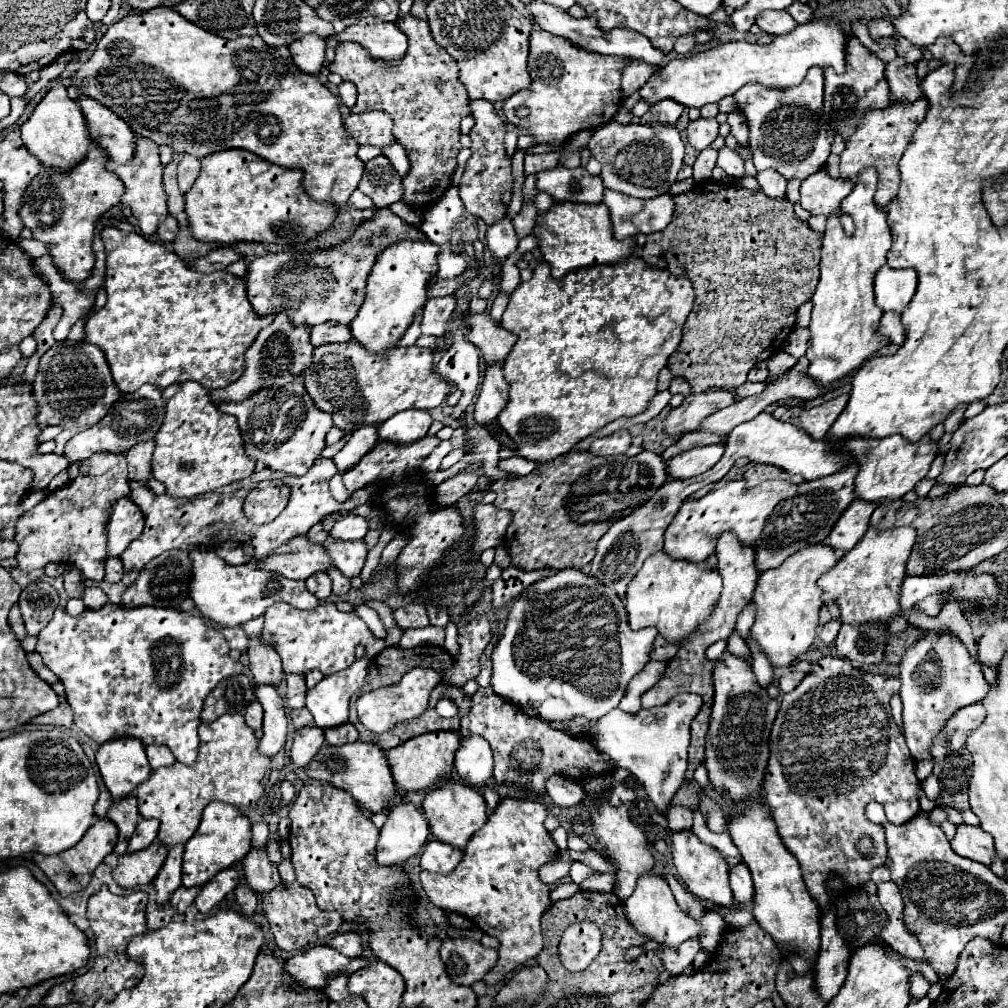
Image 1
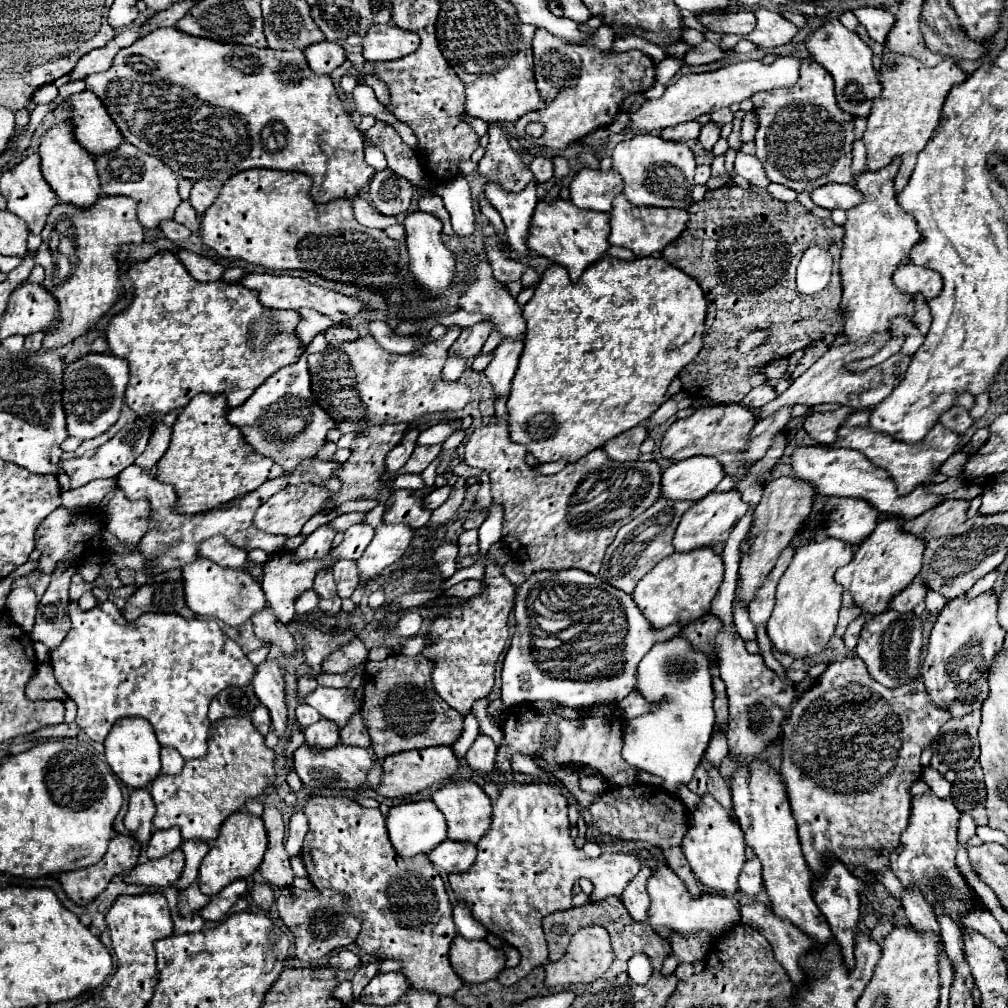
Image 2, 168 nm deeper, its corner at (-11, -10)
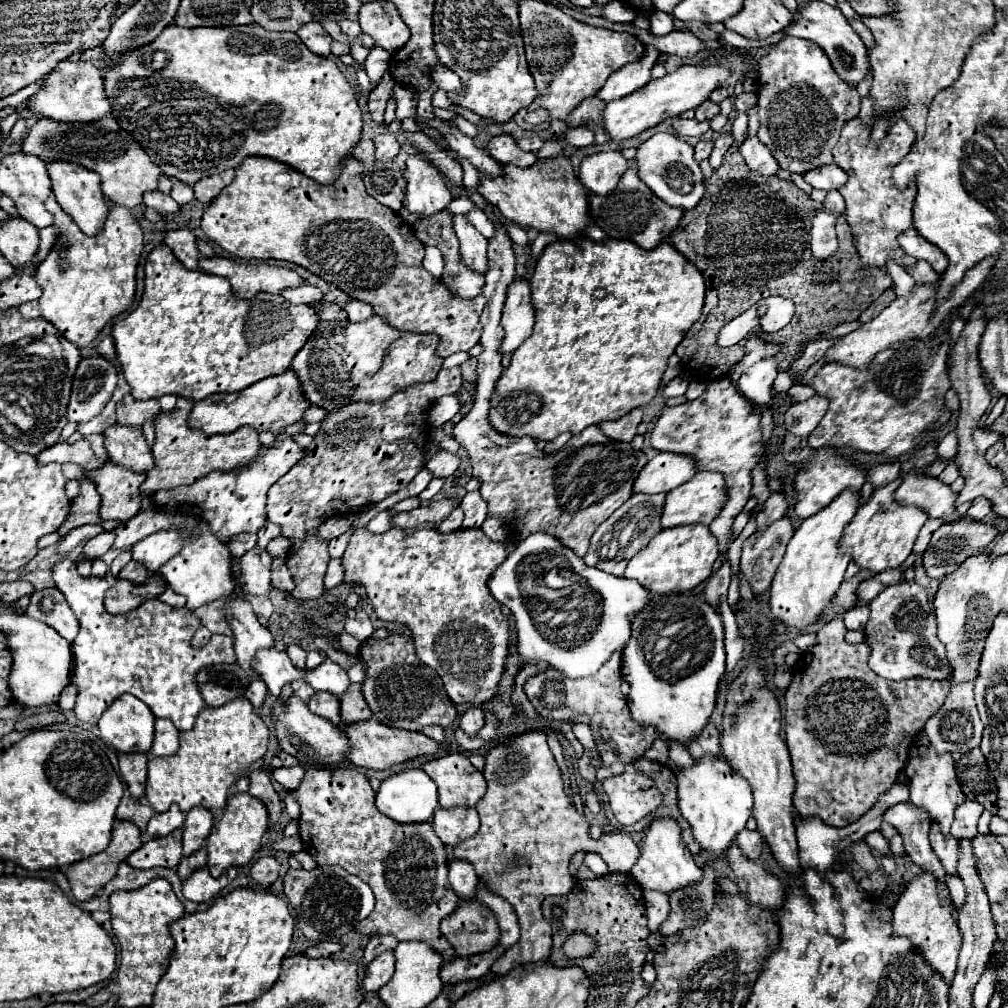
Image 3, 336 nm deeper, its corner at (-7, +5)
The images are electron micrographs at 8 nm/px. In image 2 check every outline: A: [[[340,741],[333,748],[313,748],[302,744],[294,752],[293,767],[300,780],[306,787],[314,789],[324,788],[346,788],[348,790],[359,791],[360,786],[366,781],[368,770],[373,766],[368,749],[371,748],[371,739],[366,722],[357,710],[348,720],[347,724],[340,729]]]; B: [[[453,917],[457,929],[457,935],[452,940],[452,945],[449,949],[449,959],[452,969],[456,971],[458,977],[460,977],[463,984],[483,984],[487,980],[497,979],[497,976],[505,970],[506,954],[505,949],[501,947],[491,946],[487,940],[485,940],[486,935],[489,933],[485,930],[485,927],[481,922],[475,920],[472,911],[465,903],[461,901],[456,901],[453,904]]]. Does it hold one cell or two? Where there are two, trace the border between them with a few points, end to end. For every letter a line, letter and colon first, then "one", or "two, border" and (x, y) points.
A: two, border (340, 743), (365, 747), (367, 749)
B: two, border (457, 934), (460, 933), (468, 939), (484, 939)

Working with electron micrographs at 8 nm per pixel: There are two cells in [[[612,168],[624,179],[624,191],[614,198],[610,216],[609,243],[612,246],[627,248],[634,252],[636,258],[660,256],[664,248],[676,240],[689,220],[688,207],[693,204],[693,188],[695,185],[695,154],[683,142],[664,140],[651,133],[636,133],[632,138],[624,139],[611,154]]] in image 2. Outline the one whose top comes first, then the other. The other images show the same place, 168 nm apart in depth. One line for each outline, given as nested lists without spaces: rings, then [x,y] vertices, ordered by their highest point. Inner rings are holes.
[[[636,133],[624,139],[611,154],[612,168],[624,179],[624,196],[636,206],[688,209],[693,204],[695,154],[683,142],[664,140],[651,133]]]
[[[624,193],[618,194],[614,198],[609,216],[611,226],[610,245],[622,246],[622,248],[631,250],[636,258],[660,256],[664,248],[667,248],[668,244],[682,234],[689,220],[687,209],[636,206],[630,203]]]

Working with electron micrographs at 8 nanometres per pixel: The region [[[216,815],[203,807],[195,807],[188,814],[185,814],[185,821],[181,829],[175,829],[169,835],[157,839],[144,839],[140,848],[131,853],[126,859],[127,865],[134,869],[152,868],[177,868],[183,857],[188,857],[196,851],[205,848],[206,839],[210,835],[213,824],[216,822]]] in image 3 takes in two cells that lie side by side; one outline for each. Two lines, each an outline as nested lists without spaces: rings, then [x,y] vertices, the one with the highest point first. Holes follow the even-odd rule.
[[[195,807],[188,814],[185,814],[185,821],[181,827],[183,857],[188,857],[196,853],[196,851],[205,848],[206,839],[210,835],[210,830],[212,830],[216,819],[216,815],[203,807]]]
[[[182,828],[157,839],[144,839],[140,848],[126,859],[134,869],[177,868],[183,858]]]

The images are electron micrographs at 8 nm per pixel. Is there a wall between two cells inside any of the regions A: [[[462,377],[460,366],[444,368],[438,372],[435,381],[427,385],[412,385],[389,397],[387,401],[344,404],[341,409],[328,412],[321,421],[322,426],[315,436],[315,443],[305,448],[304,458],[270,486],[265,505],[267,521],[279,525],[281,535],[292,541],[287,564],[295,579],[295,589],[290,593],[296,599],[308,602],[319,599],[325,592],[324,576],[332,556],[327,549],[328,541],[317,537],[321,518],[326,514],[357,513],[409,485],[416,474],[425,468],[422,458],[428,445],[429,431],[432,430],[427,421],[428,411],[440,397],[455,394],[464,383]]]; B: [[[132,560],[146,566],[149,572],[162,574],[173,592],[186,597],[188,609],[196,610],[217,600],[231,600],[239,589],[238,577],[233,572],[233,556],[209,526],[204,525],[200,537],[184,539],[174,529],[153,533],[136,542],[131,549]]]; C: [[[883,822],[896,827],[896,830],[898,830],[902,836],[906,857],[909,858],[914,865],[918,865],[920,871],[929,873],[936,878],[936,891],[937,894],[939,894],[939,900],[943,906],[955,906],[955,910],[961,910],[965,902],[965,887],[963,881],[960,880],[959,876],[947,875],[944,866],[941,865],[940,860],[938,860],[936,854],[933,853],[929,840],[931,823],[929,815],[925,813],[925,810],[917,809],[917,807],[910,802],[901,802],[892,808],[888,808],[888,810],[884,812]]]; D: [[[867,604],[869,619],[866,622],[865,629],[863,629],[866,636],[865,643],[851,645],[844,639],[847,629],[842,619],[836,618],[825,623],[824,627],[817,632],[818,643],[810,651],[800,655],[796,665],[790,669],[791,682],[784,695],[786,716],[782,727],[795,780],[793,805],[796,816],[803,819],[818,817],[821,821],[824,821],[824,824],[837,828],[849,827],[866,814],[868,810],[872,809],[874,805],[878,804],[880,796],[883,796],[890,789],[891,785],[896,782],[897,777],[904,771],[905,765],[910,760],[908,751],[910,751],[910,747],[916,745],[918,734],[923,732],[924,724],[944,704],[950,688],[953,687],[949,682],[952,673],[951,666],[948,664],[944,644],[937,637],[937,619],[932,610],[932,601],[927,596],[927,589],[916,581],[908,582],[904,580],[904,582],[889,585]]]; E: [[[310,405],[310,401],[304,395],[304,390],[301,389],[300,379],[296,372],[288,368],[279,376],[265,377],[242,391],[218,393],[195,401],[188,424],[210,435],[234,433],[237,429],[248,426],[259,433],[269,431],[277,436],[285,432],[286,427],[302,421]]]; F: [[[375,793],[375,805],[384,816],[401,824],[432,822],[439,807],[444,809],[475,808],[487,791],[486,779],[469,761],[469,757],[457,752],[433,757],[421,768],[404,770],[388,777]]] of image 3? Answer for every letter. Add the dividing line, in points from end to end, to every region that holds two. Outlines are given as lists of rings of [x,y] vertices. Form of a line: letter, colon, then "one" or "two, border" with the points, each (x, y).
A: one
B: one
C: two, border (946, 874), (944, 883), (953, 905)
D: two, border (865, 641), (869, 651), (867, 663), (884, 678), (901, 680), (923, 676), (949, 679)
E: one
F: two, border (421, 767), (436, 785), (439, 806)

